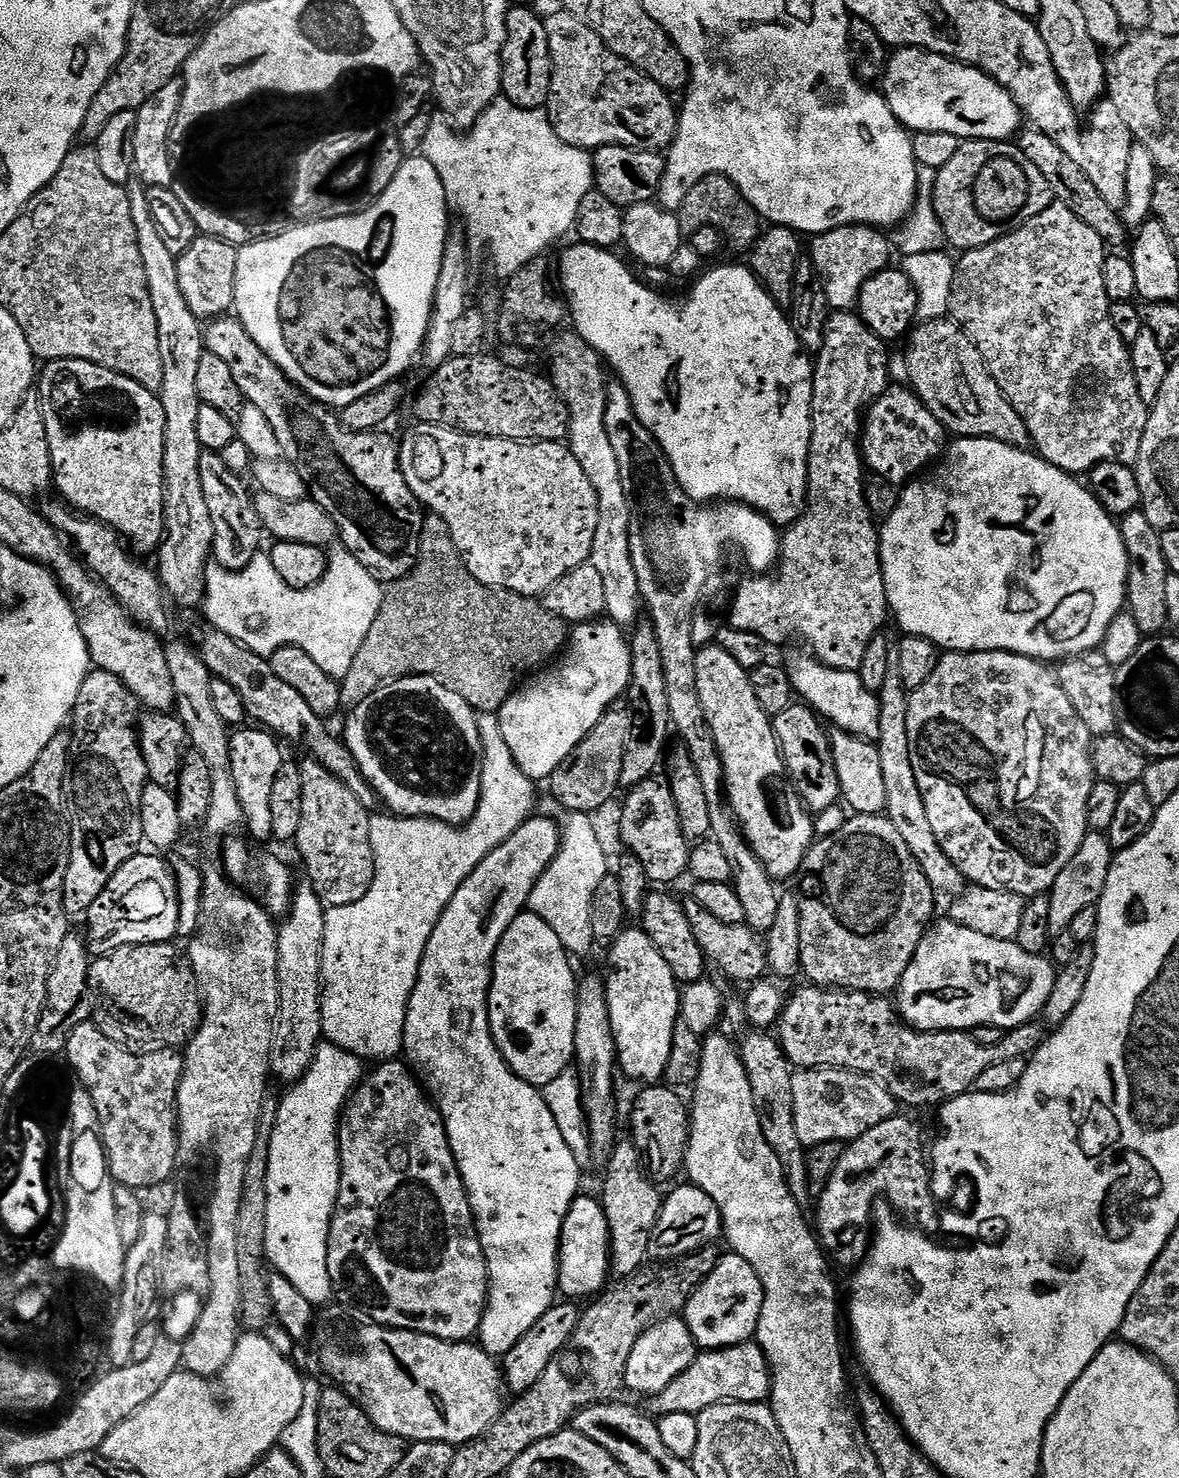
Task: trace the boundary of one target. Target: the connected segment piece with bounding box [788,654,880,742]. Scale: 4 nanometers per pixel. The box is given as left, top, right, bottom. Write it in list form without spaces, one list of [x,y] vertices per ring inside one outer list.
[[[805,654],[790,664],[788,677],[792,679],[793,693],[829,725],[836,724],[832,726],[839,731],[861,736],[864,740],[878,740],[880,697],[877,693],[866,690],[859,672],[831,668],[815,656]]]

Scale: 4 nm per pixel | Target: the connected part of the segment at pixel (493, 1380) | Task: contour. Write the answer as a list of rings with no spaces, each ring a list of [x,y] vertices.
[[[340,1312],[333,1316],[319,1317],[318,1323],[314,1328],[314,1340],[316,1336],[316,1352],[320,1355],[320,1364],[324,1367],[324,1372],[329,1376],[331,1383],[336,1386],[343,1386],[348,1395],[357,1401],[365,1414],[374,1422],[376,1428],[382,1429],[391,1436],[401,1436],[403,1440],[409,1442],[446,1442],[453,1446],[459,1446],[476,1440],[485,1432],[491,1424],[499,1418],[501,1412],[506,1407],[506,1385],[502,1375],[501,1365],[497,1357],[485,1352],[476,1342],[457,1342],[455,1340],[439,1340],[433,1336],[427,1336],[421,1332],[407,1332],[401,1328],[385,1328],[383,1324],[373,1324],[363,1322],[364,1324],[355,1324],[352,1320],[344,1320]]]

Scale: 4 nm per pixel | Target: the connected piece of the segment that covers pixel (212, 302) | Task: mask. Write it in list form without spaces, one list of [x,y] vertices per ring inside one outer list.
[[[200,234],[181,256],[176,257],[176,265],[178,266],[178,286],[182,286],[182,298],[186,298],[186,306],[190,306],[190,310],[198,319],[202,322],[211,322],[233,311],[236,302],[236,275],[238,274],[237,245]]]

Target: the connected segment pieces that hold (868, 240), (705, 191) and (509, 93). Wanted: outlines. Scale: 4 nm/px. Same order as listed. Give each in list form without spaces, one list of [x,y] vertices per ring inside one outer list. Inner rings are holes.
[[[851,224],[819,233],[812,244],[810,259],[822,278],[829,309],[852,310],[857,307],[862,286],[883,268],[893,263],[894,244],[883,231],[869,224]]]
[[[728,176],[702,178],[698,186],[694,186],[690,194],[686,194],[678,210],[678,217],[684,234],[702,230],[702,226],[714,226],[723,232],[725,241],[736,252],[747,253],[751,250],[762,231],[762,218],[756,213],[756,207],[741,194],[734,182],[730,182]]]
[[[528,8],[508,9],[508,37],[500,55],[502,62],[502,92],[519,108],[543,109],[548,103],[548,91],[552,85],[552,59],[550,42],[546,38],[543,19]]]

